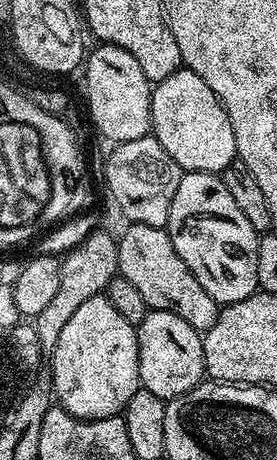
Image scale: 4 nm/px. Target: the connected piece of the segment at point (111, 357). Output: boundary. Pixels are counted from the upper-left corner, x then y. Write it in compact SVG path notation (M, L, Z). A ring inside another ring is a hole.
M102 293L90 297L66 321L50 359L53 394L59 406L78 419L121 414L141 386L135 324L126 321Z

